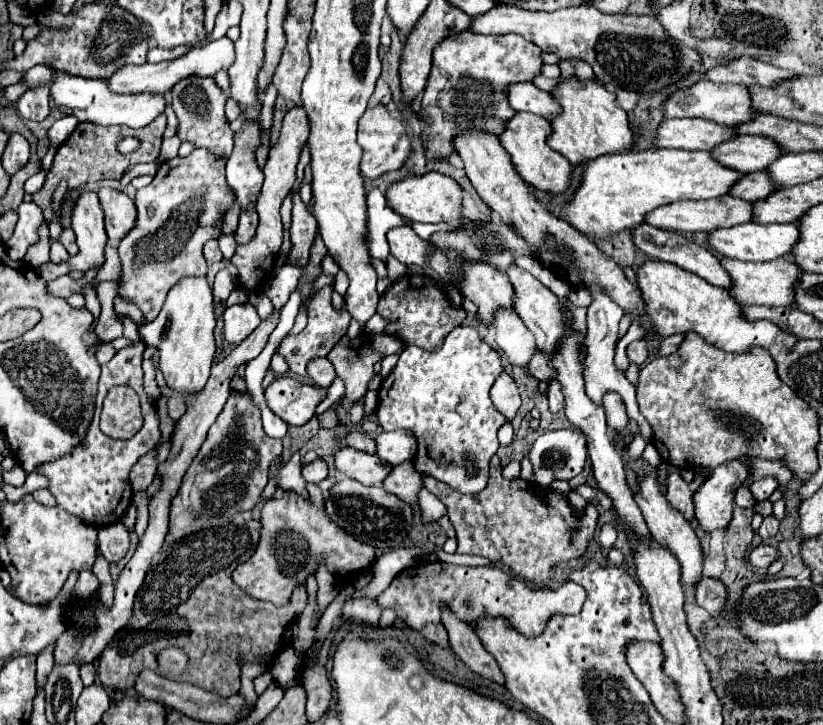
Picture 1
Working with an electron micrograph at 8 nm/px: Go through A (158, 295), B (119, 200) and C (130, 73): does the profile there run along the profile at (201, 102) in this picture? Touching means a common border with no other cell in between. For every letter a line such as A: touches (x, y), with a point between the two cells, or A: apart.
A: touches (211, 153)
B: apart
C: touches (186, 78)

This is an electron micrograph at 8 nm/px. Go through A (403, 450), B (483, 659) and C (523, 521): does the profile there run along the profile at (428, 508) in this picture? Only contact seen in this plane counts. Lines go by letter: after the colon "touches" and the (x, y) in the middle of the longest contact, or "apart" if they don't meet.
A: apart
B: apart
C: touches (437, 498)

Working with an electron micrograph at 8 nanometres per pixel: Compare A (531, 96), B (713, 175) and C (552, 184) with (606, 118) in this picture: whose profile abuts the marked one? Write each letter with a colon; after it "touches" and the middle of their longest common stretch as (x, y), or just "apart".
A: touches (554, 103)
B: touches (607, 153)
C: touches (556, 150)

